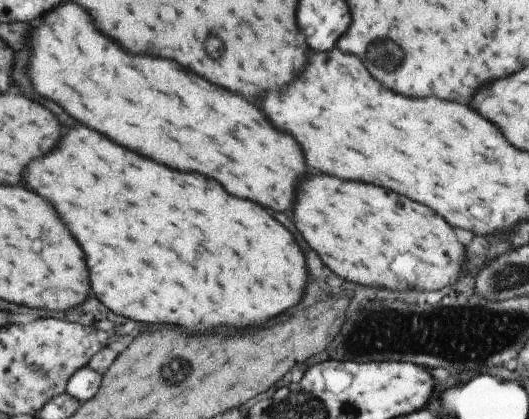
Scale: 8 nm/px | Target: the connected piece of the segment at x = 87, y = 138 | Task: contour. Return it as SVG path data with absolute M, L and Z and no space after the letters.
M87 126L69 130L63 136L63 144L59 144L59 148L55 148L49 156L35 160L35 164L31 164L31 168L27 168L27 184L37 194L51 200L51 204L57 208L63 222L71 228L73 236L79 240L79 244L85 250L93 294L115 314L121 314L121 316L137 320L137 322L153 322L153 324L165 322L165 324L177 324L191 332L207 332L207 330L223 326L223 324L231 326L231 328L261 326L267 320L285 312L287 308L297 306L305 296L305 286L309 280L305 256L303 256L299 244L295 242L293 234L283 224L279 224L265 208L261 208L259 204L229 196L219 182L215 182L211 178L203 178L203 174L185 174L185 172L177 172L171 168L167 170L167 166L147 160L147 158L115 144L113 140L105 138L103 134L99 134Z

